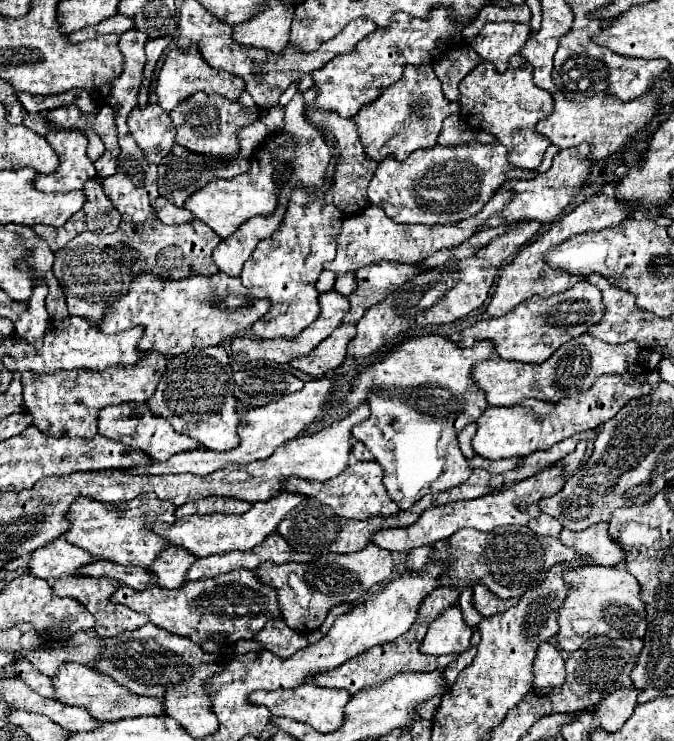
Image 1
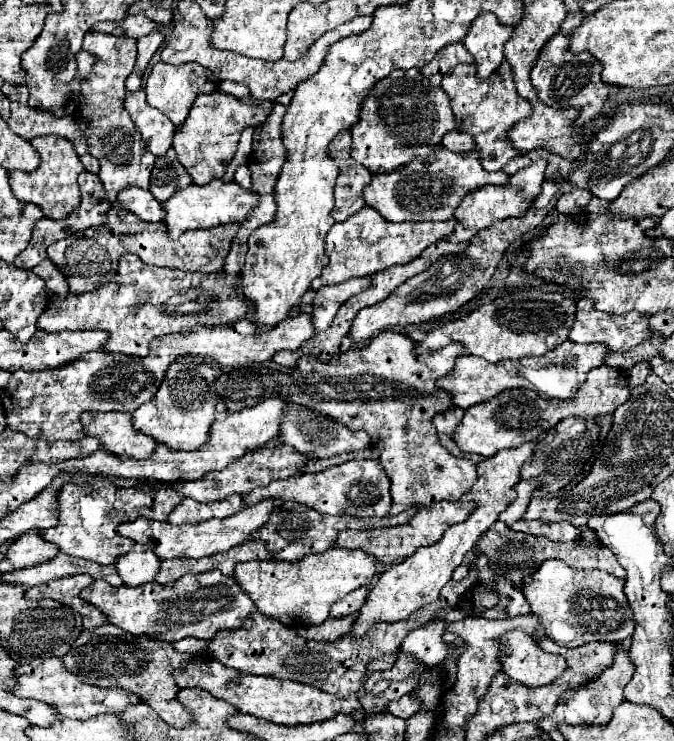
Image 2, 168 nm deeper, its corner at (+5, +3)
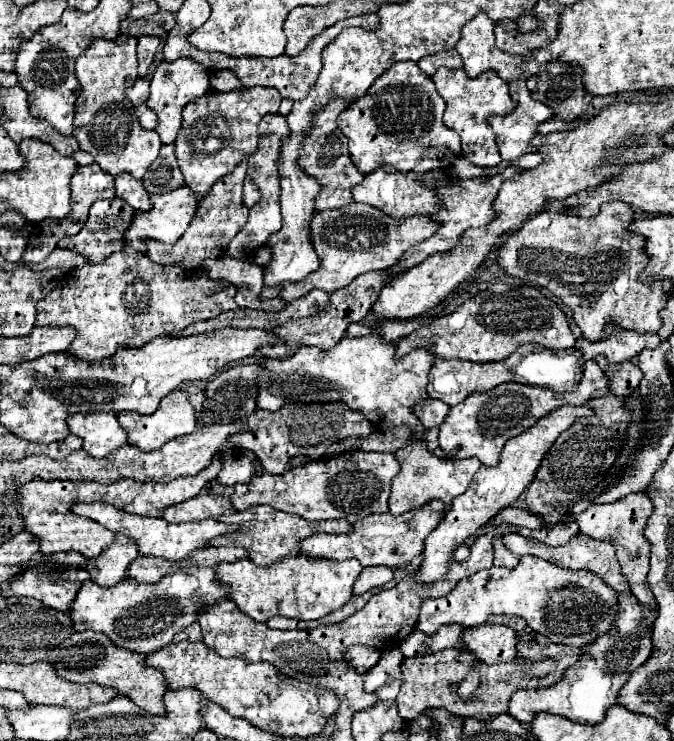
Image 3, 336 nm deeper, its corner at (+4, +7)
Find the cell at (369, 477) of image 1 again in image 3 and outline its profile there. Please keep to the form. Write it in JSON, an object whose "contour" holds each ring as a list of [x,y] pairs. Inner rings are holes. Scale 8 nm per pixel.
{"contour":[[[346,451],[336,457],[326,457],[306,465],[292,467],[282,475],[254,475],[250,485],[234,487],[236,491],[232,495],[232,505],[236,511],[244,511],[256,505],[272,505],[274,509],[296,513],[306,521],[346,519],[350,523],[356,523],[372,513],[388,511],[390,483],[394,475],[398,475],[398,471],[400,465],[392,453]]]}

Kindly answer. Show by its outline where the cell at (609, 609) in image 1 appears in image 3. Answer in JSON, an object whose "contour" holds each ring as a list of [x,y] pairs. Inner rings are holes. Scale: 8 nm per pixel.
{"contour":[[[526,555],[516,569],[492,567],[478,571],[458,581],[458,585],[440,599],[428,599],[422,605],[418,629],[434,633],[442,623],[460,623],[464,627],[476,627],[486,623],[488,615],[518,615],[528,621],[530,629],[542,633],[552,643],[586,647],[596,637],[608,633],[616,623],[618,593],[600,577],[588,571],[560,569],[544,559]]]}

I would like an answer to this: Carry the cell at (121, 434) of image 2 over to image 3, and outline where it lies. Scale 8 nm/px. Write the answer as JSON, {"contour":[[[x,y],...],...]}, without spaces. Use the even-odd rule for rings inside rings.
{"contour":[[[76,413],[68,417],[66,423],[70,431],[84,441],[82,447],[92,457],[106,457],[128,445],[128,435],[114,413]]]}

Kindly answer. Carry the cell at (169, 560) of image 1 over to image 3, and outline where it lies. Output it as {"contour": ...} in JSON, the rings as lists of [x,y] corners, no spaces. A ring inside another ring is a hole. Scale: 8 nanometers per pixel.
{"contour":[[[116,535],[116,541],[96,559],[90,559],[86,563],[86,571],[90,573],[92,581],[96,581],[102,587],[112,587],[124,579],[128,579],[128,569],[132,561],[138,557],[136,541]]]}

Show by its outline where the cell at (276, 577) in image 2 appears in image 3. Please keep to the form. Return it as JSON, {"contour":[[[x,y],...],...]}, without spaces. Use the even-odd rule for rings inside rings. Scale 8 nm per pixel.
{"contour":[[[292,555],[268,567],[258,567],[248,559],[220,563],[216,567],[216,575],[222,583],[230,585],[230,599],[238,605],[240,611],[258,623],[266,623],[276,615],[314,621],[344,607],[352,597],[352,585],[362,569],[364,567],[356,559],[328,561],[324,557],[316,559],[308,555]]]}

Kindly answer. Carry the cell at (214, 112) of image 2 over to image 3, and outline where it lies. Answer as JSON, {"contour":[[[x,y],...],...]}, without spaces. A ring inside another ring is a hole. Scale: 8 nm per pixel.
{"contour":[[[272,87],[238,89],[232,93],[206,93],[184,107],[182,129],[176,137],[176,159],[184,175],[186,185],[202,199],[216,179],[230,173],[244,155],[250,155],[258,147],[258,123],[266,113],[278,113],[280,93]]]}

